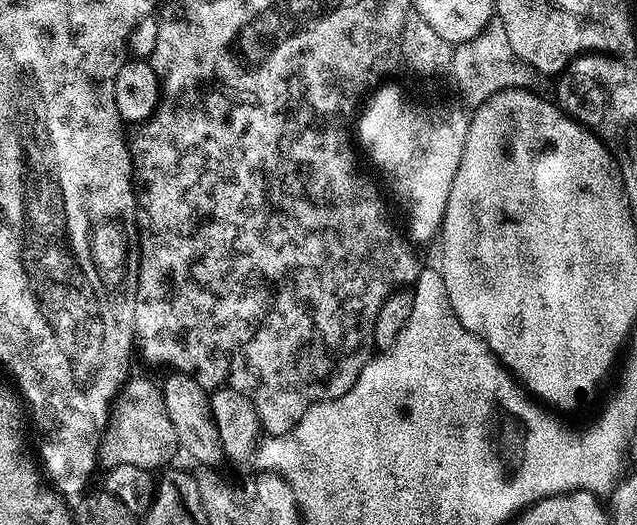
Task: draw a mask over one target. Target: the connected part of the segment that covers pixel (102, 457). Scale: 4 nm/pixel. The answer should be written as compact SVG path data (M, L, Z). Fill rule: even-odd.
M130 377L113 400L109 422L97 449L98 463L106 471L119 468L119 464L135 464L135 468L157 472L168 467L176 454L179 454L177 433L171 416L167 416L161 386L145 378Z

